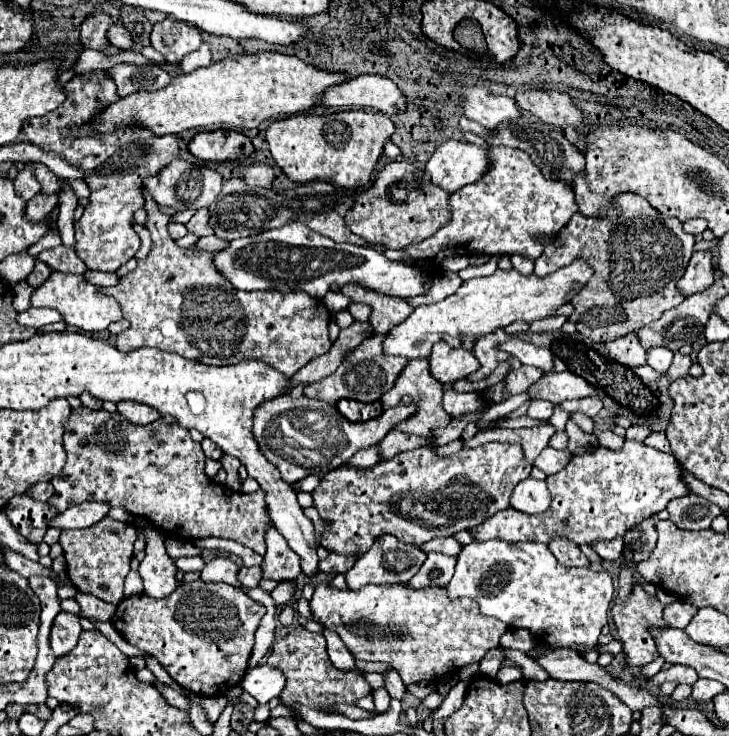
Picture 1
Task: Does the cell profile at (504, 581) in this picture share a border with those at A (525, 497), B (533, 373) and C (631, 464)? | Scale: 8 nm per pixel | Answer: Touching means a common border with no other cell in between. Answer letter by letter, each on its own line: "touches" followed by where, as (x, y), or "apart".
A: apart
B: apart
C: touches (511, 541)

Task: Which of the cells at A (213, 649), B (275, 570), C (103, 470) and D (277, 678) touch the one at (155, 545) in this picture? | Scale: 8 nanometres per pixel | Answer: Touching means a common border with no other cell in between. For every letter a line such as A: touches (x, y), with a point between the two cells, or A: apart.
A: touches (161, 597)
B: apart
C: touches (156, 529)
D: apart

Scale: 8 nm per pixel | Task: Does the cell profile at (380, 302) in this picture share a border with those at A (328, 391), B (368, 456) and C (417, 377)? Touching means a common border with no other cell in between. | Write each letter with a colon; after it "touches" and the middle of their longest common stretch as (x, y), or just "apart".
A: touches (378, 333)
B: apart
C: apart

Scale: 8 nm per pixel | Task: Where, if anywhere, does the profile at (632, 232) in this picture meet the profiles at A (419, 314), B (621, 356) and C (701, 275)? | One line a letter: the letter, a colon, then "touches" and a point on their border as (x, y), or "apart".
A: touches (568, 265)
B: touches (621, 335)
C: touches (683, 275)

